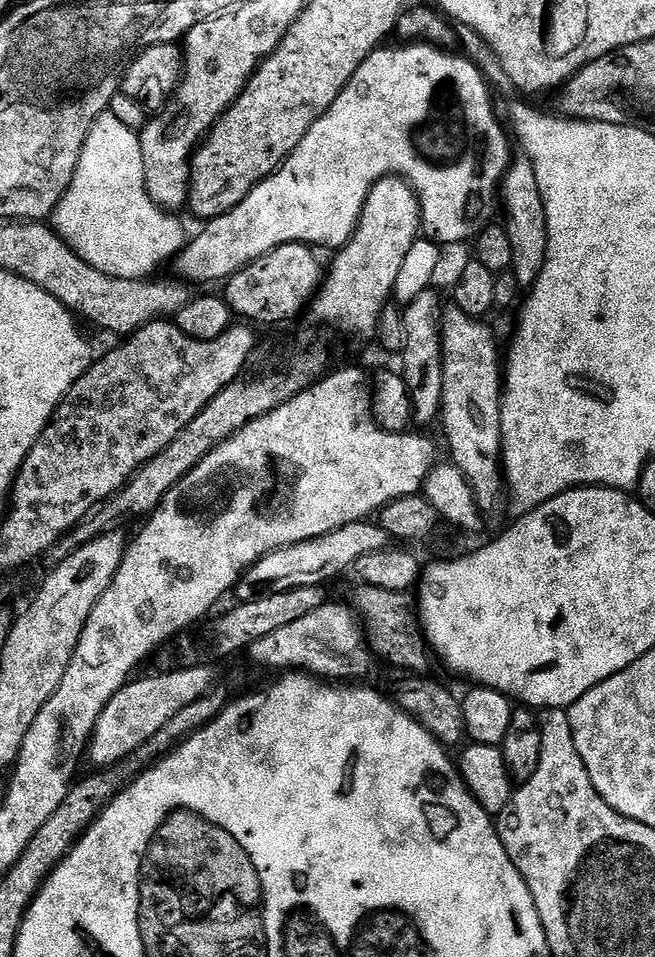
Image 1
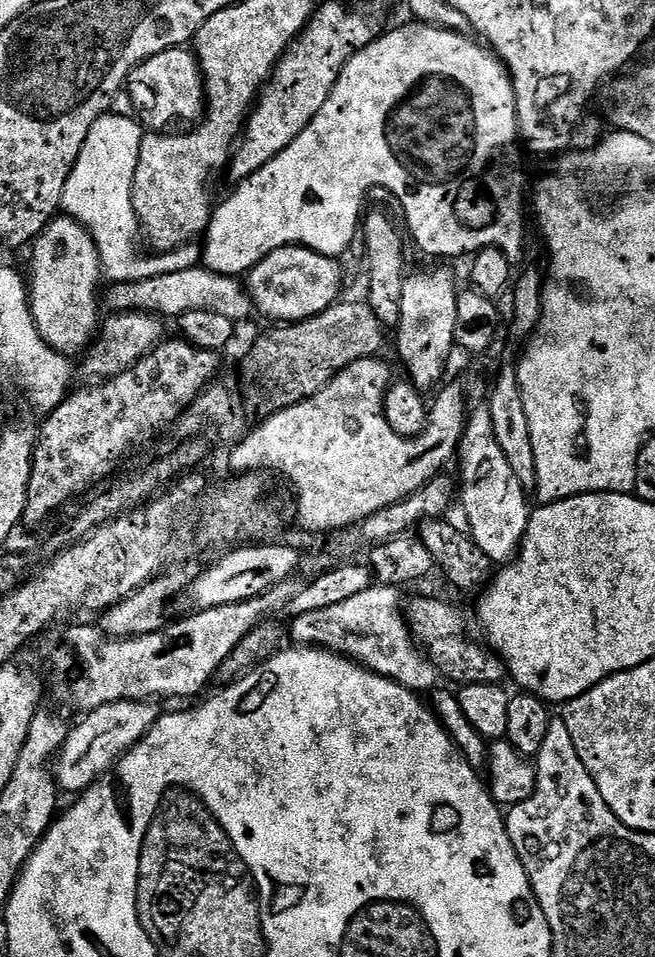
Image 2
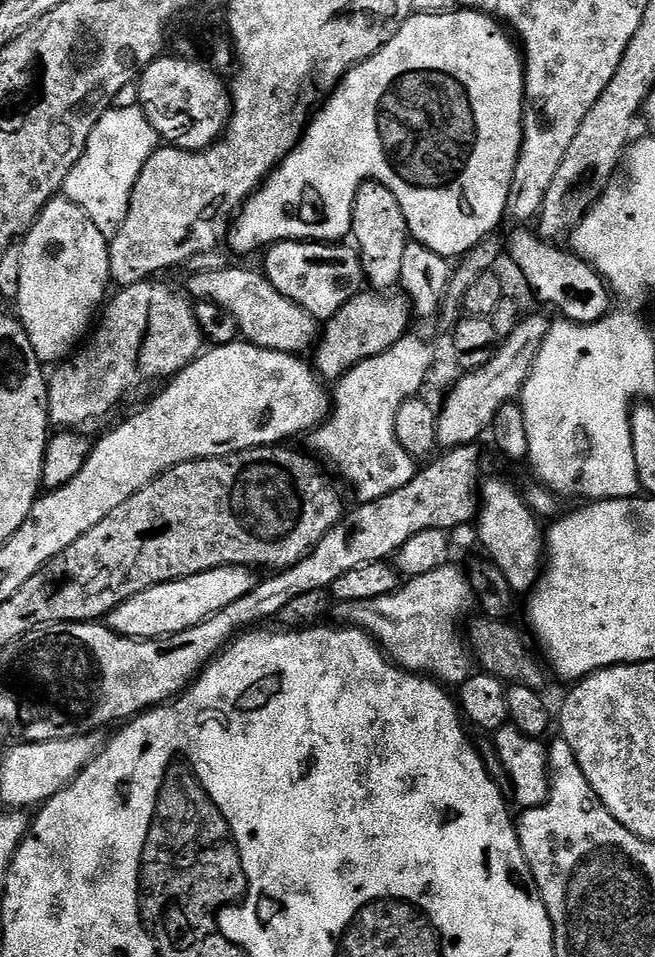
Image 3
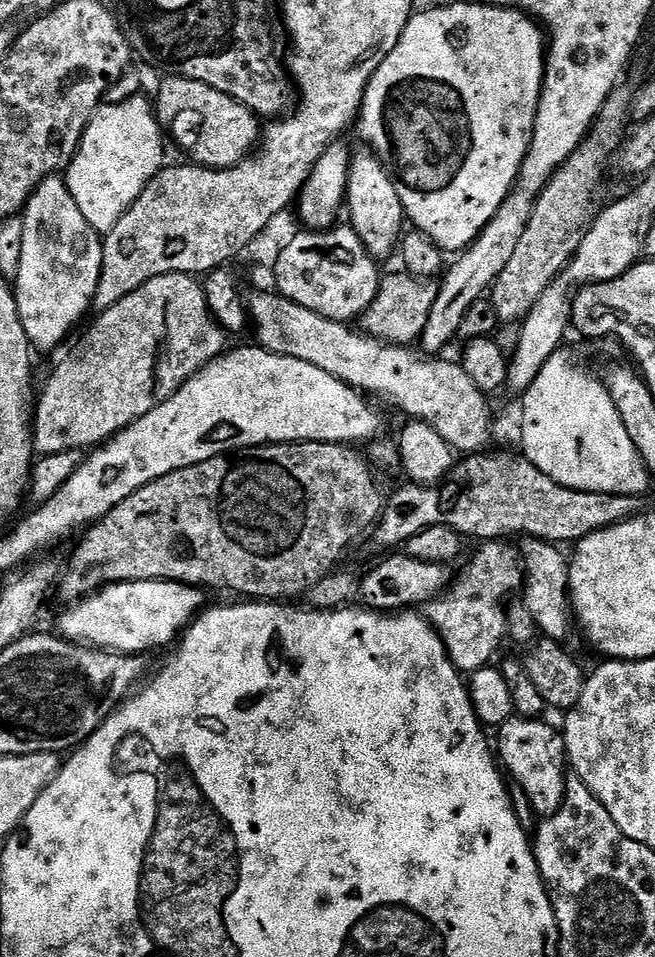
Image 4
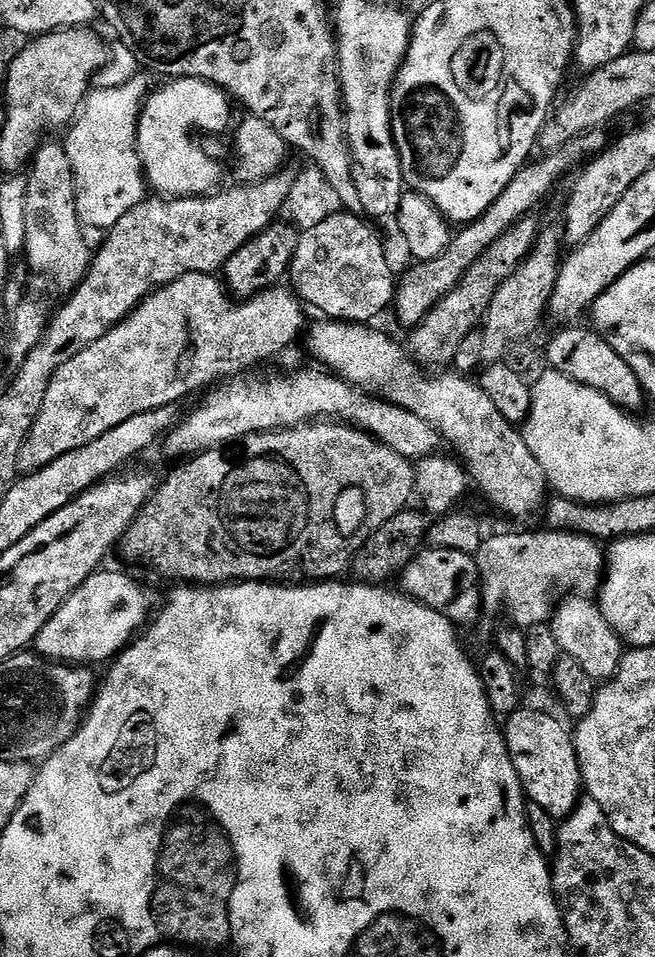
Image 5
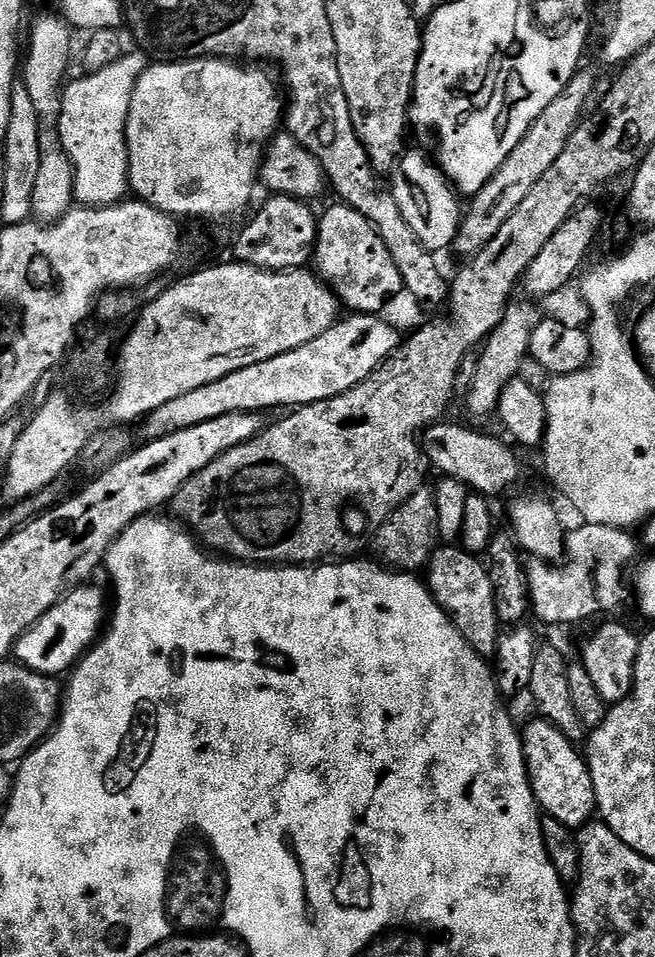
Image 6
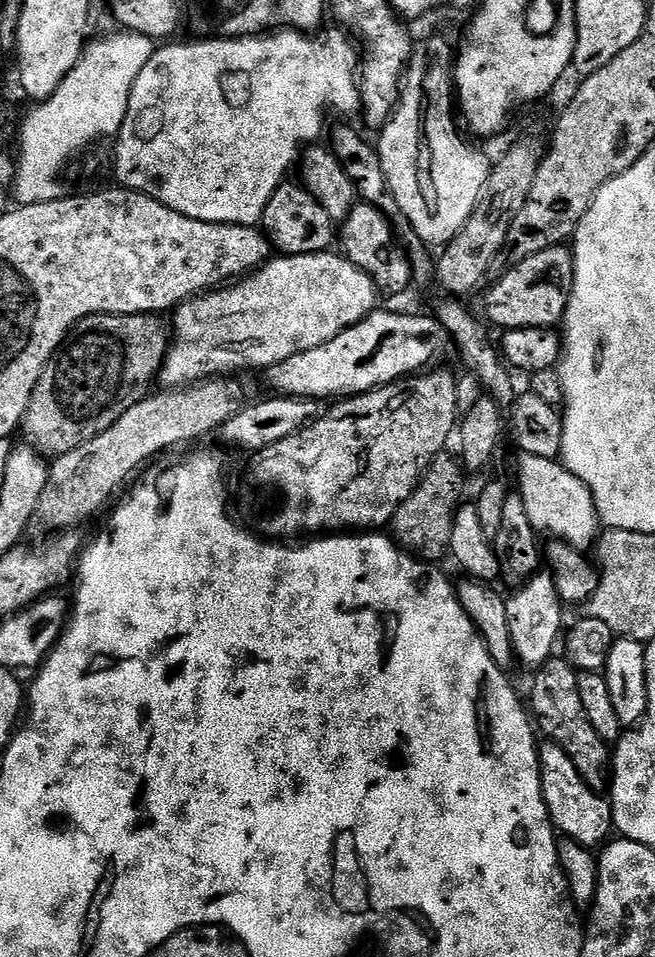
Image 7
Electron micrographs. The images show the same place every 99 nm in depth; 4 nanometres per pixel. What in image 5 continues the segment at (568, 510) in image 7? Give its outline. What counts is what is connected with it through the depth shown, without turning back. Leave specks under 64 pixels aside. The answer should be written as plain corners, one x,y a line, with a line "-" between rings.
324,370
310,372
308,374
296,374
294,376
282,376
280,378
264,378
262,376
245,375
242,380
232,380
221,383
202,404
198,405
188,417
181,419
171,432
167,433
163,441
164,448
170,455
184,454
186,458
193,454
199,454
210,448
227,446
244,436
255,432
274,432
281,428
293,428
295,424
307,424
321,418
329,418
337,422
352,425
361,432
368,433
383,444
390,446
398,454
402,454
407,460
418,461
423,456
435,455
442,448
439,434
428,422
422,422
418,414
410,414
410,410
400,408
396,404
389,404
387,400
376,394
369,394
346,380
340,379
335,374
329,374

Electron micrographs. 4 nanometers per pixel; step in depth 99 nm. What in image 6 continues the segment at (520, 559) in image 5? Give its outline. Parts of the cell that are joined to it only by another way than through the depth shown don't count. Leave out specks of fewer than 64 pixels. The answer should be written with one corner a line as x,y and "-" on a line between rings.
581,523
579,527
567,533
565,557
559,566
548,562
527,565
530,612
544,624
580,624
591,616
618,611
624,599
629,599
624,575
637,563
637,537
635,540
631,531
614,526

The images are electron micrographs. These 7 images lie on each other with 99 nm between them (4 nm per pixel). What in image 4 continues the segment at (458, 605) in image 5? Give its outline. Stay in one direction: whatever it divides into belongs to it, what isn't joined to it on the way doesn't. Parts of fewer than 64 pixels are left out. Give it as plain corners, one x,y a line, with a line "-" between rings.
406,554
389,556
392,556
389,560
374,565
368,573
360,576
358,596
365,608
389,614
416,610
421,606
427,606
437,596
443,596
453,583
454,572
451,572
453,569
449,565
438,562
418,562
418,558
410,558

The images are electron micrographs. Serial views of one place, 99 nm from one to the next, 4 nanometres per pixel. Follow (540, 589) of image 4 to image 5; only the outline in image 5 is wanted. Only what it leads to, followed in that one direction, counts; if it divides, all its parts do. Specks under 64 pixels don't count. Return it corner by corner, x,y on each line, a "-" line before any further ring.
575,594
565,595
557,603
550,623
561,653
574,658
574,662
579,662
582,670
586,670
586,674
590,674
592,680
603,682
614,678
624,657
626,645
618,633
606,622
600,605
595,599

